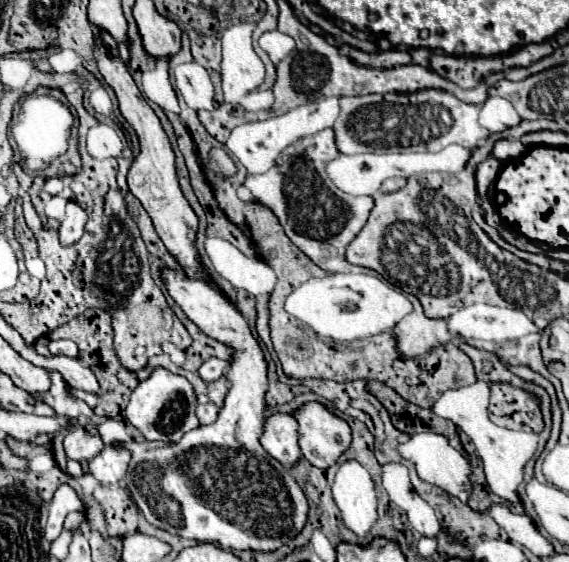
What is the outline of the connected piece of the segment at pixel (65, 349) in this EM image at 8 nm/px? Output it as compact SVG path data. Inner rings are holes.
M50 341L48 349L52 355L64 355L64 357L78 357L78 347L74 341Z

